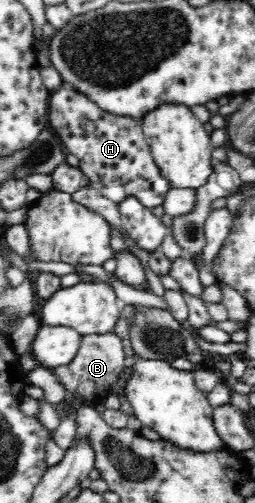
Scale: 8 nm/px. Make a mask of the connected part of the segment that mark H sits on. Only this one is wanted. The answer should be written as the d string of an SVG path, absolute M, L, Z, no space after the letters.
M69 85L53 92L47 115L49 128L58 134L66 151L79 159L79 169L103 197L117 204L134 197L149 209L163 206L170 184L161 176L150 152L142 120L109 114Z

